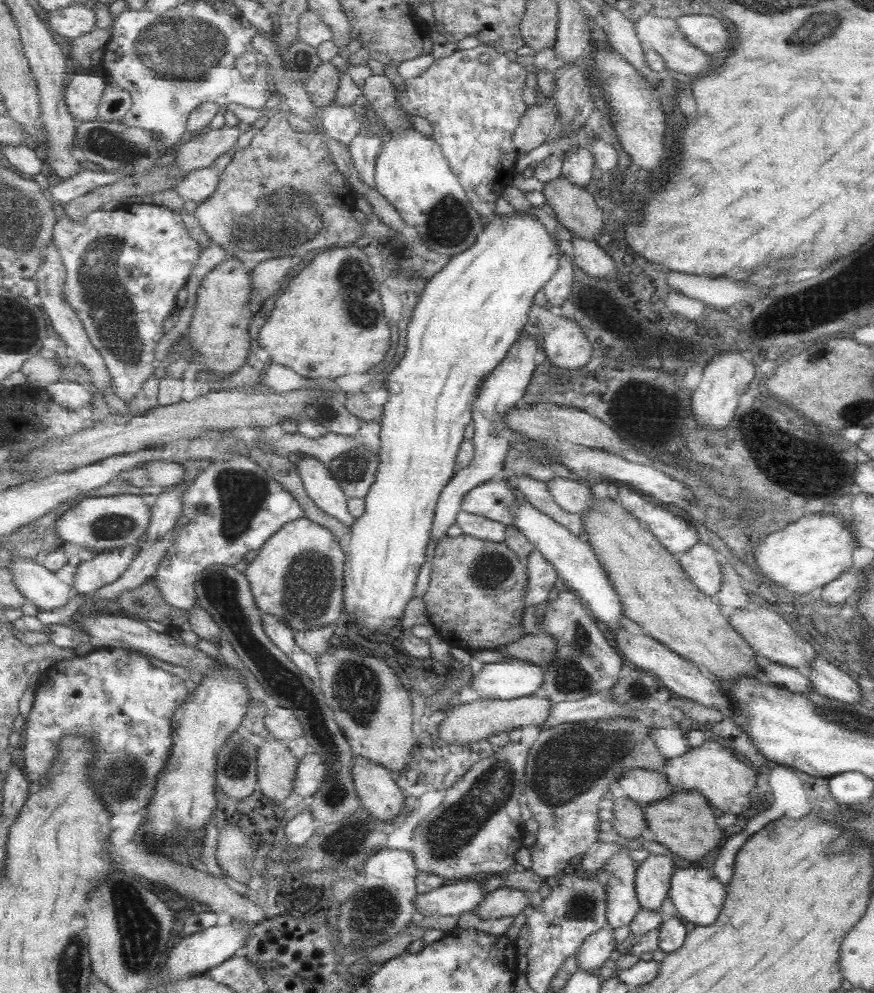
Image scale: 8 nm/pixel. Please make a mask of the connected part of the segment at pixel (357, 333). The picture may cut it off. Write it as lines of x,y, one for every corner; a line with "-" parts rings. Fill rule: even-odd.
333,248
319,252
297,278
287,284
285,294
277,300
275,310
261,330
261,350
269,352
271,364
283,364
305,378
341,378
347,374
365,374
385,362
391,348
391,326
383,310
381,278
369,264
369,254
359,248

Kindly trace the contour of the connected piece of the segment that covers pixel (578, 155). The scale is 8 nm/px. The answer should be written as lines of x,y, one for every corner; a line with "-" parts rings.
577,148
565,154
563,178
569,178
581,188
589,188
595,178
595,154
591,148

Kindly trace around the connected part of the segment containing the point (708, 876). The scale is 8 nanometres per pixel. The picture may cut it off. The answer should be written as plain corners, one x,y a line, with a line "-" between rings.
693,866
685,870
677,870
673,876
673,892
669,892
669,898
673,900
673,906
677,908
683,922
695,926
711,926
721,920
721,912
725,908
725,900
729,896
729,888
721,884
719,878
709,868

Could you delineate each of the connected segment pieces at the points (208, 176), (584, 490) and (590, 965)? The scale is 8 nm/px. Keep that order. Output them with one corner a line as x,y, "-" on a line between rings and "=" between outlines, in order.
203,168
197,170
189,176
185,176
183,182
179,182
179,186
175,188
175,192
183,198
183,202
195,202
195,204
203,204
207,202
219,188
221,184
221,172
211,168
=
557,478
549,482
549,490
553,492
553,498
561,508
573,514
585,514
593,506
593,488
581,486
579,482
571,482
565,478
=
603,928
601,932
595,932
585,944
581,946
577,954
579,970
587,972
597,972
605,966
605,962
611,958
611,954
617,950
617,940
615,940
615,928

